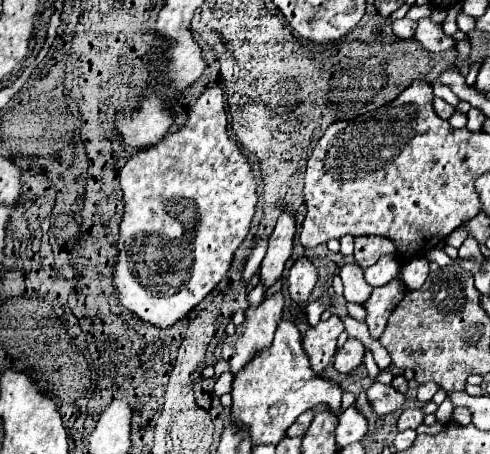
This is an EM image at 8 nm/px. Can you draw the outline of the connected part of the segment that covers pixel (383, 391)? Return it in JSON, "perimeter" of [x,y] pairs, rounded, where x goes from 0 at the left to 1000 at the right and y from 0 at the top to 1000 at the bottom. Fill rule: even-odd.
{"perimeter":[[[763,841],[751,855],[751,881],[755,881],[767,912],[792,912],[792,907],[816,903],[824,894],[824,885],[829,885],[829,872],[820,863],[812,863],[796,846]]]}

